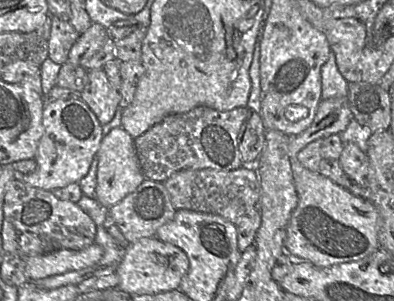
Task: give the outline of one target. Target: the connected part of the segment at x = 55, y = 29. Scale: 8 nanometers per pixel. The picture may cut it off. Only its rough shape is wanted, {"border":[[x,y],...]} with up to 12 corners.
{"border":[[52,17],[48,59],[63,65],[80,34]]}

